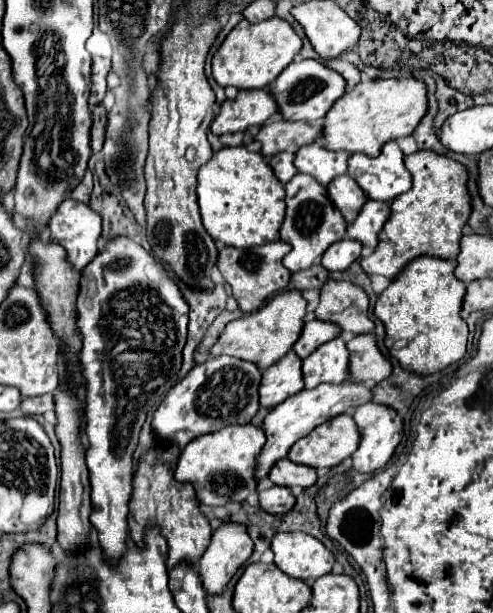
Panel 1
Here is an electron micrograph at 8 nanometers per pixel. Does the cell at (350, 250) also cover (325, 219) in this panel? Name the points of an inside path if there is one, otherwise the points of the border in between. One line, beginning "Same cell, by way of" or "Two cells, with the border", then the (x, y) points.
Two cells, with the border (319, 261), (320, 258), (322, 258), (322, 256), (327, 252), (327, 249), (331, 247), (331, 245), (334, 245), (337, 241), (346, 238)

